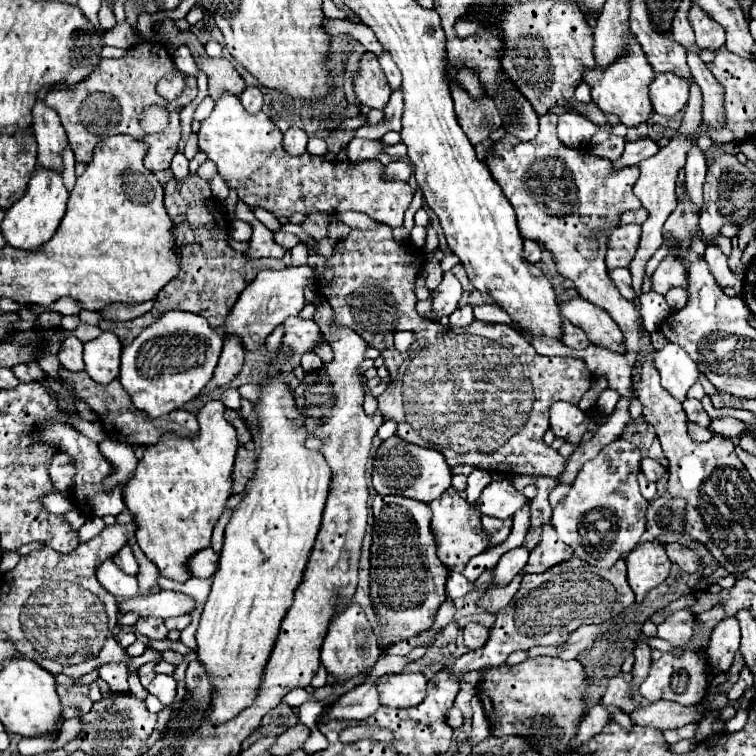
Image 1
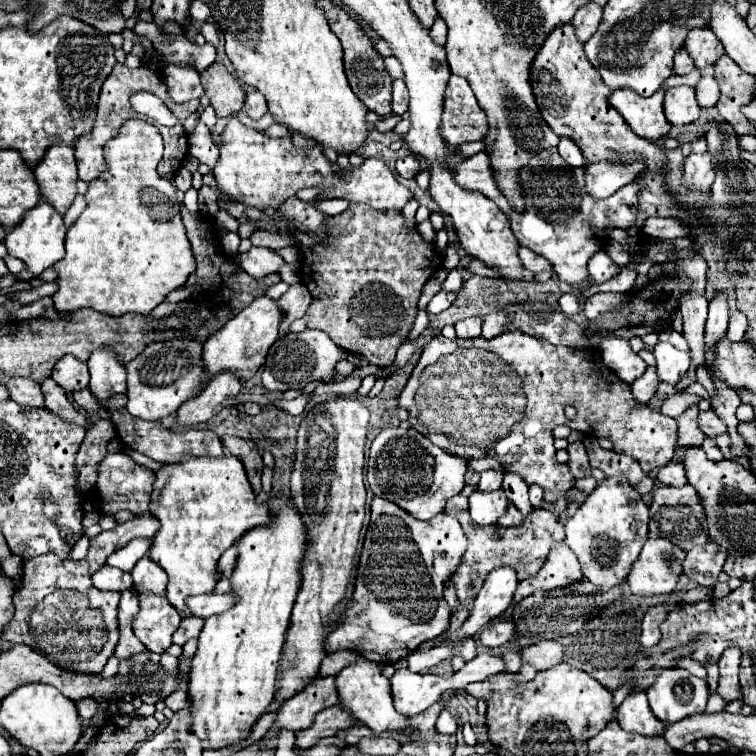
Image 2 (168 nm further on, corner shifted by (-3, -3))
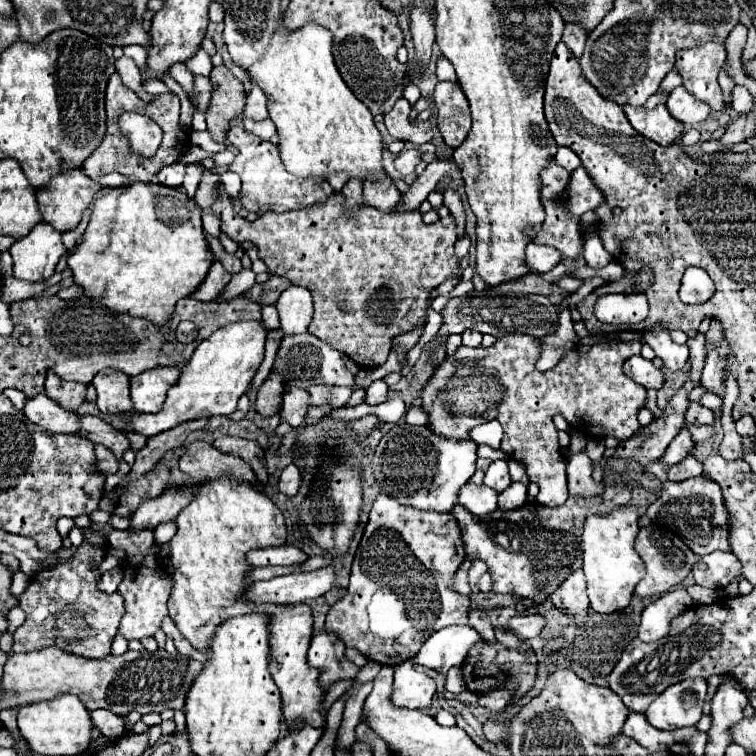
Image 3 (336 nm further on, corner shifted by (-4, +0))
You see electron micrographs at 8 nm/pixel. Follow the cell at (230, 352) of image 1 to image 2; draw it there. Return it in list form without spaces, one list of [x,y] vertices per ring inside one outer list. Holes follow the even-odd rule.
[[[223,371],[217,377],[207,383],[205,391],[187,403],[179,407],[177,421],[185,427],[197,425],[201,421],[211,419],[217,415],[223,407],[235,405],[235,395],[241,391],[241,379],[233,371]]]

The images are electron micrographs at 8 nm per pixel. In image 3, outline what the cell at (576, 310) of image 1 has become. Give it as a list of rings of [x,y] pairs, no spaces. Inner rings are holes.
[[[632,356],[630,360],[626,360],[624,364],[624,372],[628,372],[628,376],[644,386],[646,390],[648,388],[654,388],[654,390],[660,390],[664,386],[664,374],[660,368],[656,368],[650,360],[642,358],[642,356]]]

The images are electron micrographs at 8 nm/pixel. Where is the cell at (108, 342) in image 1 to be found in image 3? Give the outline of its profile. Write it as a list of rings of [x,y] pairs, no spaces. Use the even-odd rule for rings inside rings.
[[[108,368],[104,372],[98,372],[92,384],[96,388],[96,404],[102,414],[132,412],[130,378],[124,372]]]

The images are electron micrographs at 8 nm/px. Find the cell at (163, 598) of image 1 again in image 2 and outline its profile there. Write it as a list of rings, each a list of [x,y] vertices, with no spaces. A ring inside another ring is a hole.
[[[207,593],[207,595],[193,595],[187,597],[187,609],[191,611],[193,617],[201,617],[207,619],[211,615],[223,613],[233,605],[233,597],[229,593],[225,595],[215,595],[215,593]]]

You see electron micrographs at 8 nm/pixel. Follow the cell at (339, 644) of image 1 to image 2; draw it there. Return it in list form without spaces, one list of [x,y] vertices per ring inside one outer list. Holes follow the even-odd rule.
[[[357,655],[359,659],[351,665],[347,665],[345,669],[341,669],[335,675],[335,685],[337,685],[337,693],[341,699],[341,705],[345,709],[349,709],[357,721],[365,723],[369,729],[373,729],[375,733],[383,733],[383,731],[405,731],[407,729],[407,717],[399,715],[393,707],[393,699],[391,699],[391,685],[389,679],[385,675],[381,675],[379,665]]]

